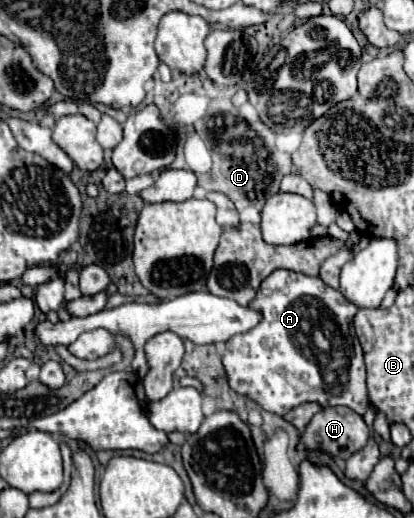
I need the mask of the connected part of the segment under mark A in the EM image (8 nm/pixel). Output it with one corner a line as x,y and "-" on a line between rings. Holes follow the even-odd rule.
277,269
271,273
271,277
267,277
261,283
257,299
249,307
259,309
263,313
263,321
251,331
233,337
225,345
225,353
223,353
223,365
233,391
237,391
239,395
247,395
255,403
259,403
265,411
277,415
285,415
287,411
291,411
293,407
305,401
317,401
323,407
345,405
359,415
365,413
369,405
367,385
365,385
365,363
363,363
363,351
357,347
357,339
353,337
353,317
357,313
357,307
351,301
347,301
337,289
325,285
319,277
-
315,331
323,333
323,337
329,341
331,345
329,351
319,351
315,347
313,343
-
301,377
305,379
303,385
299,381

